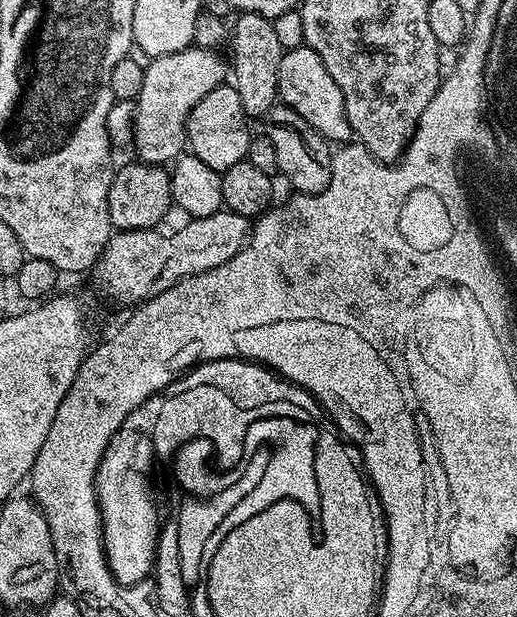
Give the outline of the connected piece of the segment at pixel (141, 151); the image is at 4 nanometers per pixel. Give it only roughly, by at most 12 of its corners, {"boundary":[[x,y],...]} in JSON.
{"boundary":[[213,49],[145,66],[132,150],[165,166],[187,148],[186,120],[227,80]]}

